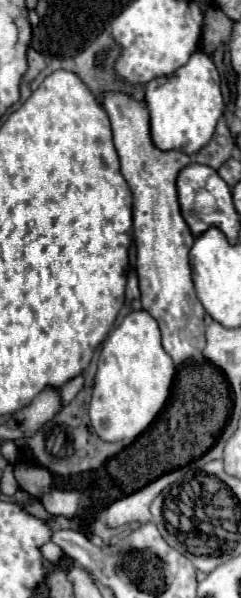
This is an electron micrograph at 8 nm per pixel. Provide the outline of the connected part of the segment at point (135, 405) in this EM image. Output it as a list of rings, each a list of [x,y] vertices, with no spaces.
[[[145,310],[129,312],[101,344],[89,404],[89,418],[97,436],[105,442],[135,440],[167,402],[173,376],[175,364],[161,346],[161,334],[155,318],[151,318]]]

